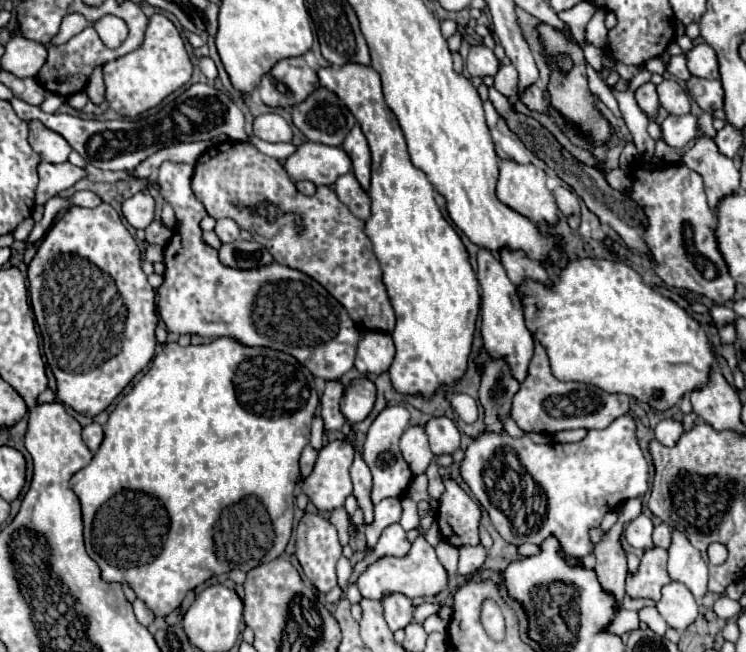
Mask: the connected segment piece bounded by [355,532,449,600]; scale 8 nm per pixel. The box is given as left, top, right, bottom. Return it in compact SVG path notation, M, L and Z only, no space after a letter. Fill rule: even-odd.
M419 532L417 540L413 542L409 554L403 558L393 556L384 556L369 564L365 568L365 572L359 574L357 582L359 592L363 598L373 598L373 600L383 600L389 594L405 594L407 598L417 598L417 596L437 596L443 590L447 590L449 586L449 574L445 570L445 566L439 562L435 550L431 544L427 544L427 540L423 538L423 534Z

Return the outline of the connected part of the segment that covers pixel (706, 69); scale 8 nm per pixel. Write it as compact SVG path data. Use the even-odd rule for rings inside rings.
M707 44L693 46L693 50L687 54L687 66L689 66L689 72L693 76L719 78L715 50L711 46L707 46Z

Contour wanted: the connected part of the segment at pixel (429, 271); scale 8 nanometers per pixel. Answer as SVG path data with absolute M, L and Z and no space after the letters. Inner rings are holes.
M345 64L339 70L335 66L317 68L317 76L321 84L333 90L351 110L351 114L357 118L373 156L371 188L369 188L371 216L365 222L365 232L381 264L383 284L387 288L391 306L397 316L397 326L391 334L395 342L395 350L397 350L395 360L389 368L391 384L399 394L413 394L413 396L419 394L423 400L431 400L439 388L455 386L467 372L467 362L469 362L473 334L475 334L475 322L479 314L479 302L481 302L479 282L475 278L475 272L471 270L467 250L461 238L455 234L453 226L447 224L441 210L435 204L431 182L409 160L407 144L399 128L399 122L383 100L379 74L371 66Z

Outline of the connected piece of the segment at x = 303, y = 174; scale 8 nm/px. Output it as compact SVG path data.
M303 142L293 156L285 160L285 170L293 182L311 180L313 184L331 186L335 180L351 172L349 154L339 146L325 146L317 142Z

